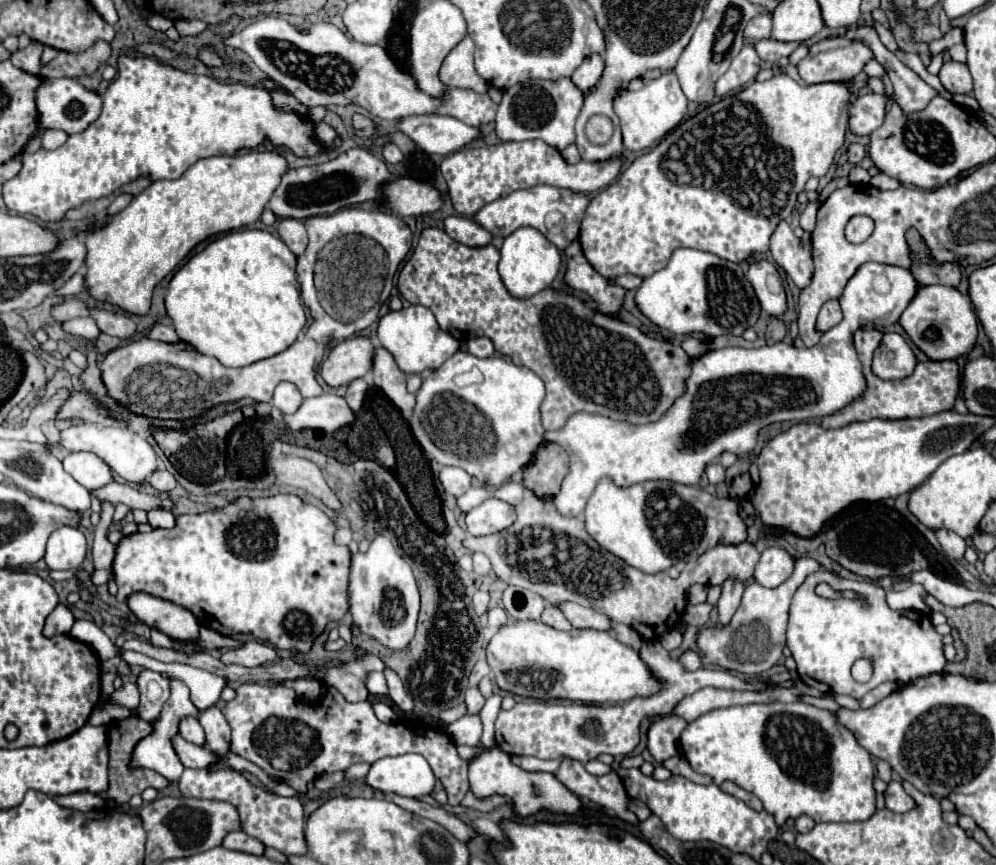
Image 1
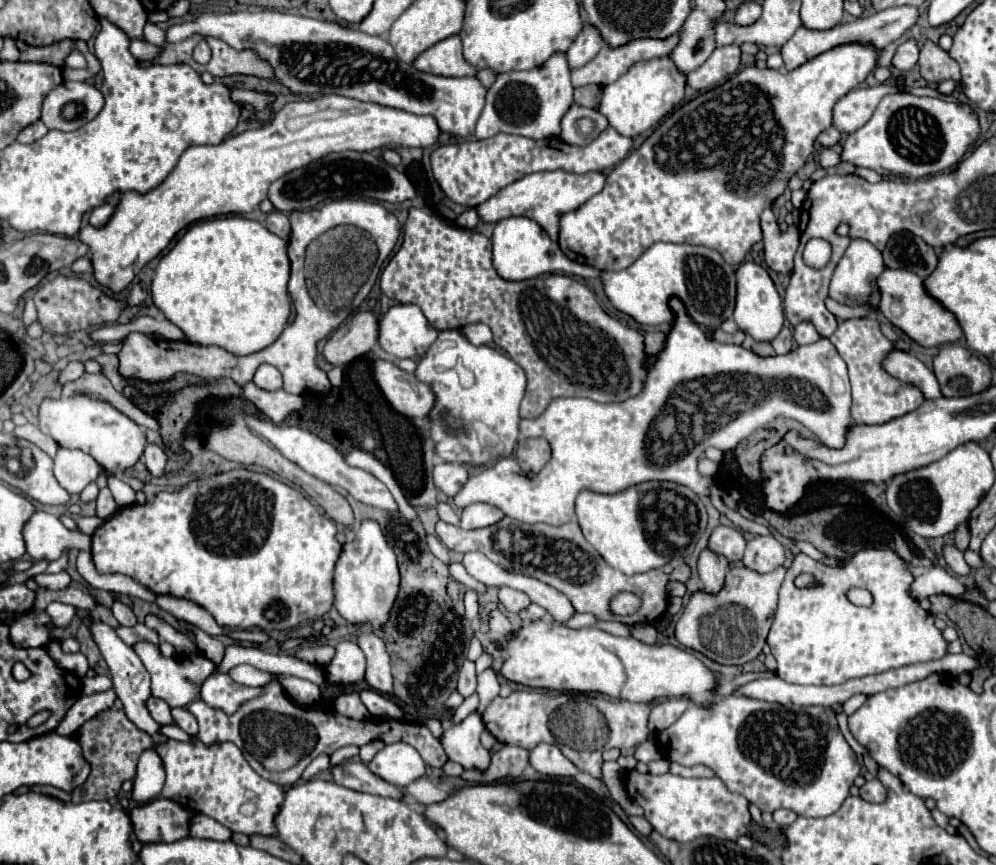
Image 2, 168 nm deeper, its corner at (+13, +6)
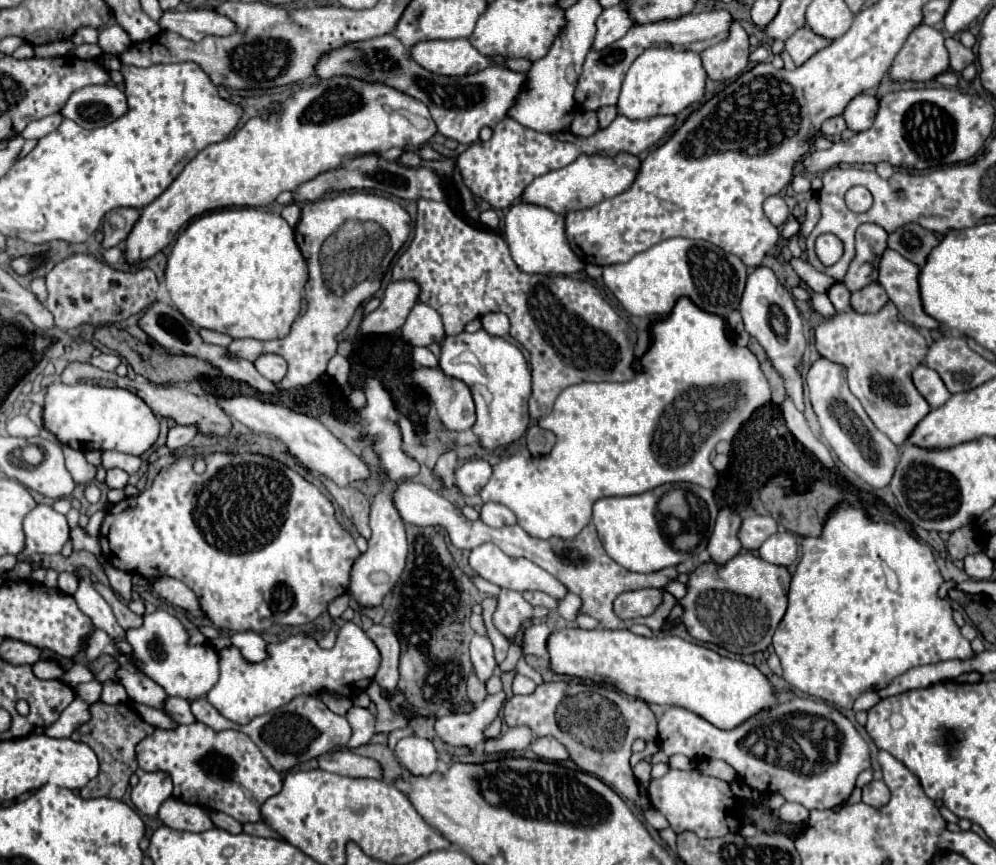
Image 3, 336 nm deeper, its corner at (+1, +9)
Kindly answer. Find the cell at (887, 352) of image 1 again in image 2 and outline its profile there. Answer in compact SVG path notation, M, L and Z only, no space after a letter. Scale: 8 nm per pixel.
M900 349L892 351L884 359L884 369L892 377L896 377L898 381L916 385L916 389L920 389L926 399L938 399L938 397L942 397L934 373L920 359L908 355L908 353L900 351Z

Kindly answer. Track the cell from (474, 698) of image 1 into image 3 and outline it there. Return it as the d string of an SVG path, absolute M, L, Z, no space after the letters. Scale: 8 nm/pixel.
M476 634L472 638L470 658L472 658L472 664L474 664L474 674L478 676L480 682L486 682L496 668L496 662L494 662L494 656L492 656L492 644L486 636Z

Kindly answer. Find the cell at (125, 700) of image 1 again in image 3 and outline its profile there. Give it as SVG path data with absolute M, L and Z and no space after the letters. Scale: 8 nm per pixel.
M74 698L74 702L60 714L58 722L48 726L44 732L52 738L70 738L76 728L86 724L90 720L90 704L86 704L80 698Z

